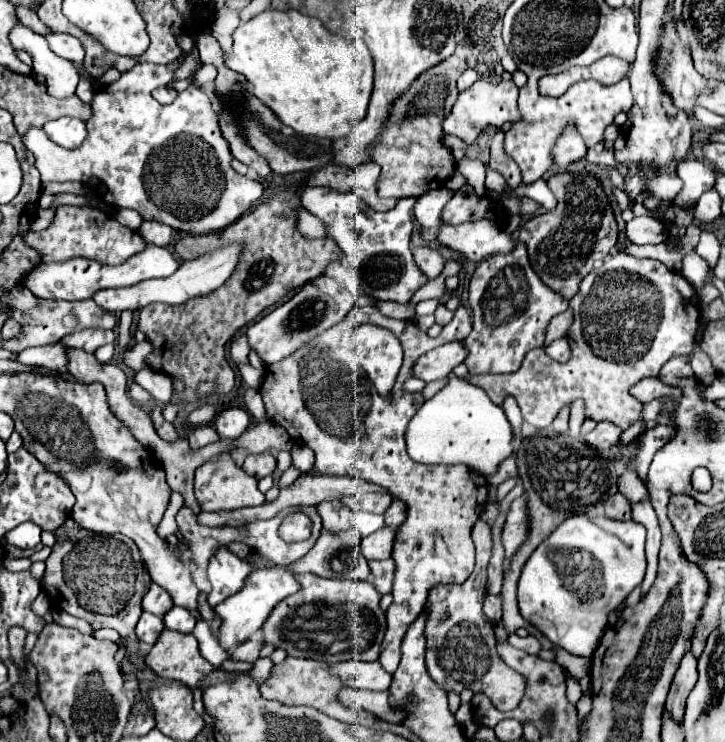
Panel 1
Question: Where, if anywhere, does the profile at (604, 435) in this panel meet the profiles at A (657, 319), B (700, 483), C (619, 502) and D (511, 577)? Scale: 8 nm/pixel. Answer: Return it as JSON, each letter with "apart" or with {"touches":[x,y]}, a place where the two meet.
{"A":{"touches":[611,423]},"B":"apart","C":"apart","D":{"touches":[592,446]}}

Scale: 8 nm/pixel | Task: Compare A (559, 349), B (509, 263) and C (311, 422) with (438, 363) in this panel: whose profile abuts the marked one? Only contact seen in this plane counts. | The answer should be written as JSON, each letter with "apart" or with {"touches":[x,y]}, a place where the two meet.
{"A":"apart","B":{"touches":[467,350]},"C":{"touches":[430,350]}}

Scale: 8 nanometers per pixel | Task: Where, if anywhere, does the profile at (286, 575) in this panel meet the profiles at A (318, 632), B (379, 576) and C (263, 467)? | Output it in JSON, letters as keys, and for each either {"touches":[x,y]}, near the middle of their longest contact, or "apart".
{"A":{"touches":[282,600]},"B":"apart","C":"apart"}

